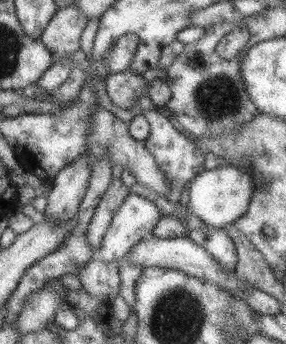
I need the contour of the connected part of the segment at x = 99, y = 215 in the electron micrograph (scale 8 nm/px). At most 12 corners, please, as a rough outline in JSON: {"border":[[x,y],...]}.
{"border":[[120,177],[102,195],[88,224],[97,255],[115,212],[129,194]]}

